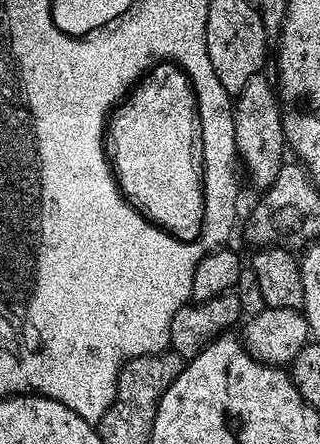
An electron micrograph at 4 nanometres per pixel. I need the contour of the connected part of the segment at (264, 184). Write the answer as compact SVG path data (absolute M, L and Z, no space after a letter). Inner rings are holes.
M260 75L249 79L245 87L234 98L235 110L235 151L238 160L247 168L247 177L256 185L259 191L268 189L277 179L277 171L285 164L285 142L283 140L283 115L281 98L276 86L267 78Z

